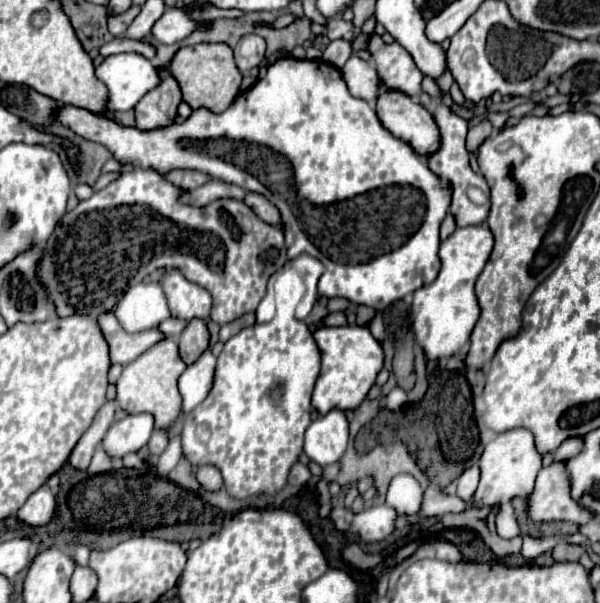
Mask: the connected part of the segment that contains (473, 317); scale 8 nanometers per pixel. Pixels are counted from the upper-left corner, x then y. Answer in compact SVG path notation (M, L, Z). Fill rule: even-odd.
M487 224L457 228L457 232L453 232L441 244L439 276L435 278L433 284L415 290L411 306L413 332L427 360L451 358L467 344L469 334L479 318L479 304L473 288L479 278L479 272L487 262L487 256L491 254L491 248L493 248L493 236Z

